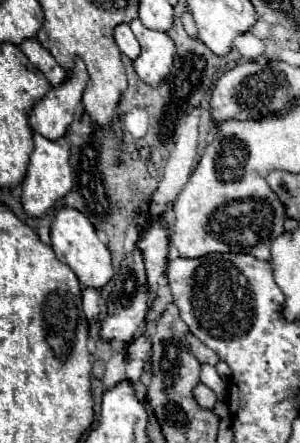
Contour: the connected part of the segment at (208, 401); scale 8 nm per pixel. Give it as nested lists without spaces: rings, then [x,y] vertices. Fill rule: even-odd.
[[[198,383],[196,385],[196,389],[194,389],[194,397],[196,397],[196,401],[198,401],[198,405],[202,405],[202,407],[214,407],[216,405],[216,393],[210,389],[210,387],[206,387],[204,383]]]

